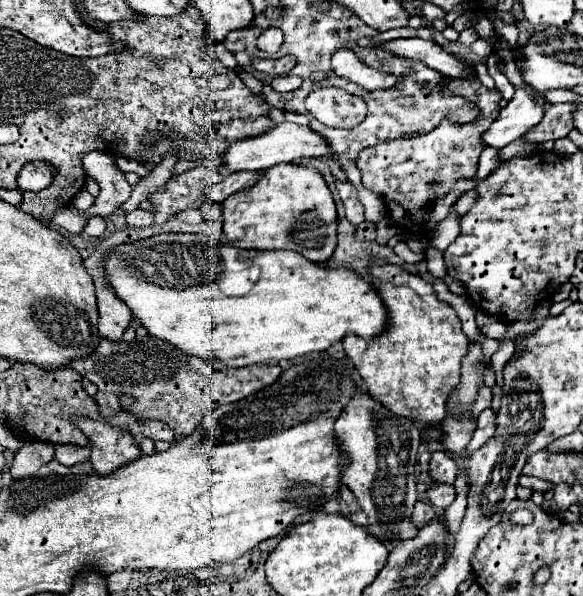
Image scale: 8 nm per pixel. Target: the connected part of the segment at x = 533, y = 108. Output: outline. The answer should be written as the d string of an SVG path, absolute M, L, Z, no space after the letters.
M516 89L514 97L508 101L500 115L490 125L486 133L482 133L482 143L488 147L504 147L530 131L542 119L542 107L532 99L528 91Z

